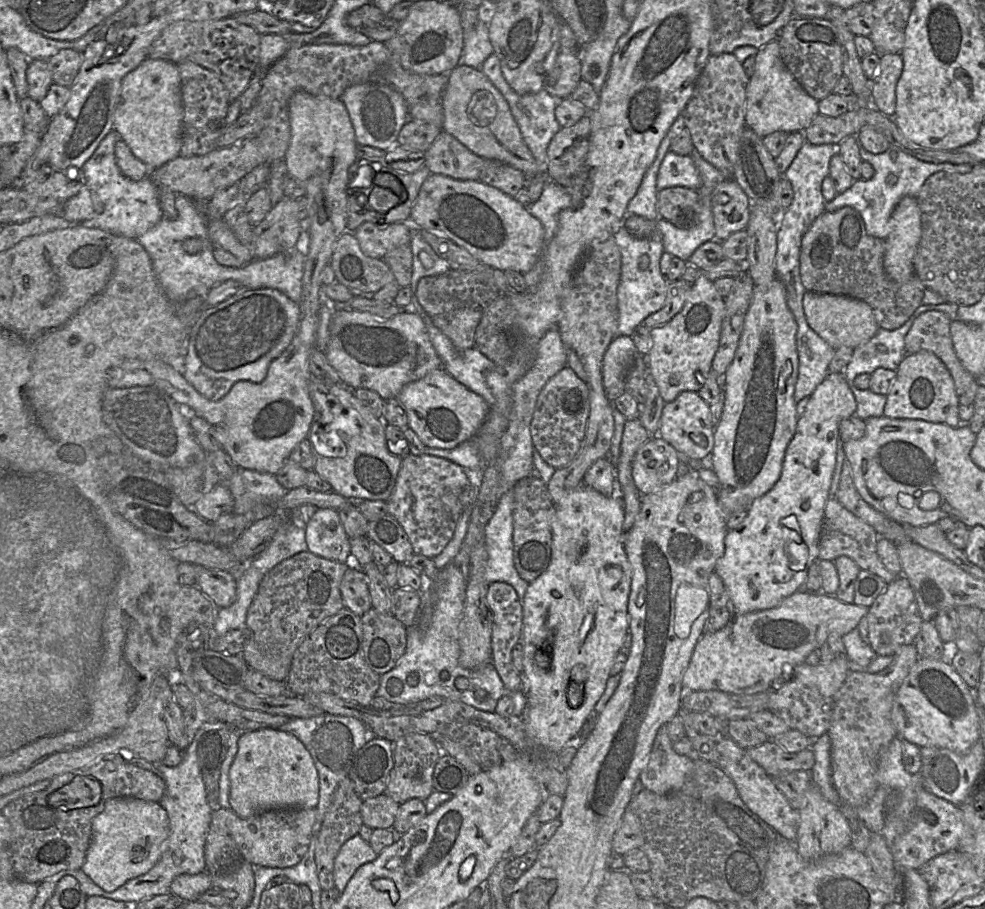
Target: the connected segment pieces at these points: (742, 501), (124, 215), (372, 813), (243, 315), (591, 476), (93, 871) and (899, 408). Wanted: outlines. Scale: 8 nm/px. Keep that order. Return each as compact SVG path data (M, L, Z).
M775 278L766 288L755 288L754 285L734 359L722 377L724 407L714 428L714 446L709 456L709 468L719 480L717 497L726 521L734 512L747 511L752 502L767 493L781 475L785 452L799 418L794 400L799 367L796 333L797 323L787 305L784 284Z
M116 130L110 131L103 138L95 152L82 166L85 184L77 194L61 202L62 216L70 222L82 222L80 225L85 227L99 228L113 234L137 239L161 221L163 212L159 203L158 186L149 175L142 180L134 181L124 176L118 168L115 160L115 145L120 139L122 139L121 135Z
M386 793L366 799L361 806L363 824L372 829L393 828L400 804Z
M243 289L226 300L203 308L191 328L181 372L203 397L217 401L239 381L260 383L269 364L279 357L295 336L302 310L277 289Z
M608 457L598 459L586 472L583 484L605 496L621 496L617 469Z
M132 797L108 799L104 809L92 822L92 838L82 870L92 881L107 892L114 891L128 880L147 873L159 860L163 844L169 836L170 825L166 810L154 801Z
M919 351L907 354L896 370L896 377L886 395L883 415L889 418L922 419L929 422L957 427L961 424L958 415L959 400L953 378L945 364L932 352Z

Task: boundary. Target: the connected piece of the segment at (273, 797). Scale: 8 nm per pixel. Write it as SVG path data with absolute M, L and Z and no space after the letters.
M279 729L241 732L238 752L229 772L229 801L234 813L241 818L250 818L268 810L315 808L319 801L319 776L312 756L304 744L293 734Z

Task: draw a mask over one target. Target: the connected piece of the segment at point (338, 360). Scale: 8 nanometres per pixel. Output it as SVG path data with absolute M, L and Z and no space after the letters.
M336 309L333 311L329 331L330 339L325 356L343 384L352 390L365 388L377 392L383 399L396 398L406 384L423 378L435 369L443 368L426 325L417 313L401 312L391 318L380 318L369 312Z

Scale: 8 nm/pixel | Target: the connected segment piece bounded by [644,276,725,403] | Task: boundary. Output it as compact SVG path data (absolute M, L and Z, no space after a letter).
M700 276L691 284L681 311L668 323L650 330L652 346L644 356L645 362L665 403L674 401L683 391L700 390L712 371L724 315L724 298L717 292L714 281Z

